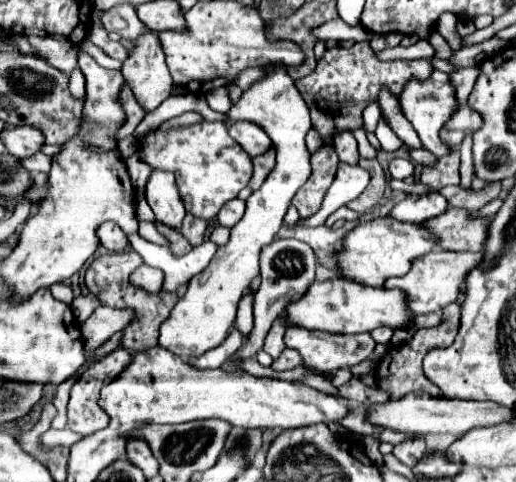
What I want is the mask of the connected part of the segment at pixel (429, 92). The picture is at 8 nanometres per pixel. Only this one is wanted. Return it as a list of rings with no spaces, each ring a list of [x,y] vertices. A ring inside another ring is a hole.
[[[433,71],[433,75],[425,83],[409,81],[401,93],[401,107],[409,123],[419,133],[419,139],[423,141],[425,149],[429,149],[437,157],[445,157],[445,153],[449,153],[451,147],[443,145],[439,131],[445,127],[445,121],[449,121],[449,117],[457,113],[457,109],[461,109],[461,103],[457,99],[457,93],[455,93],[455,87],[451,85],[449,75],[443,71]]]

